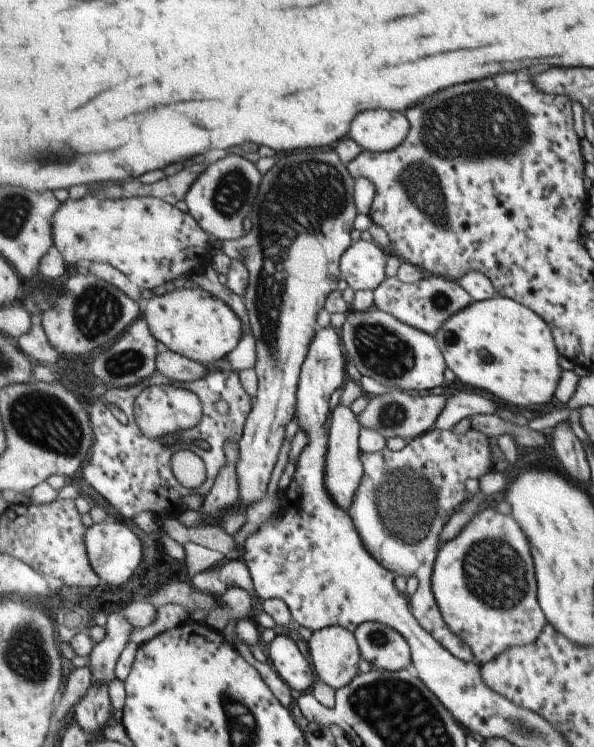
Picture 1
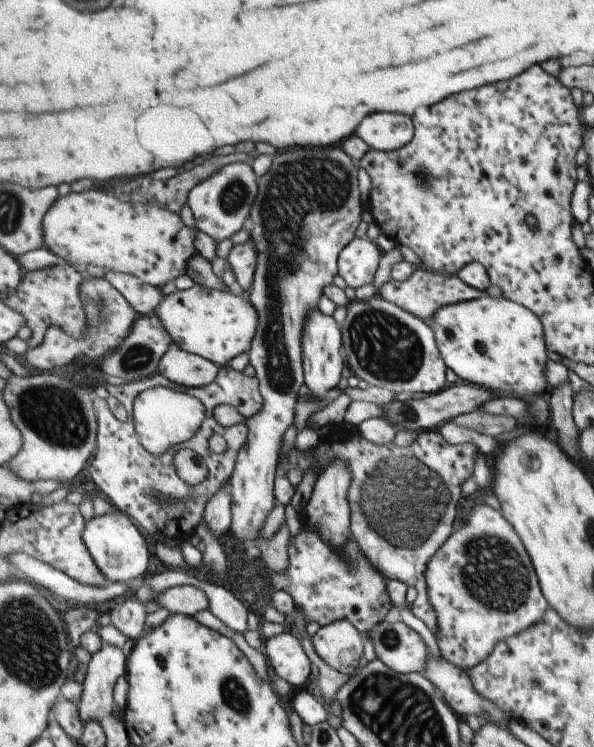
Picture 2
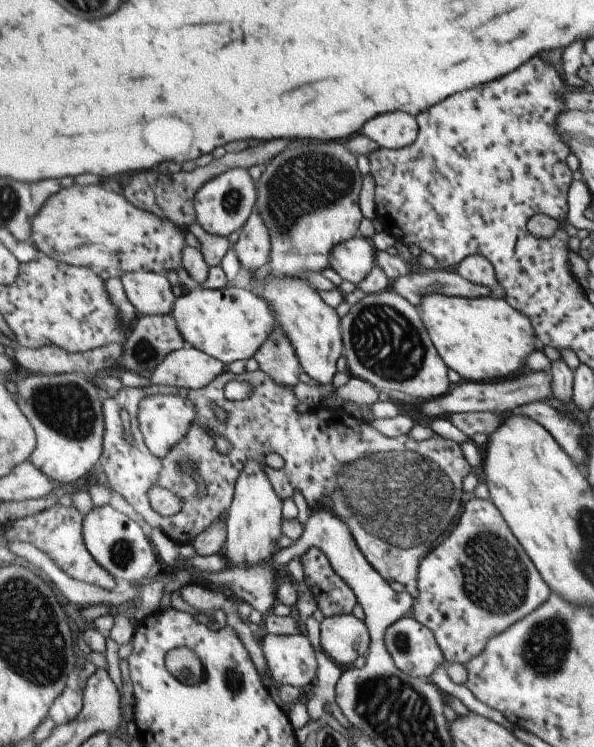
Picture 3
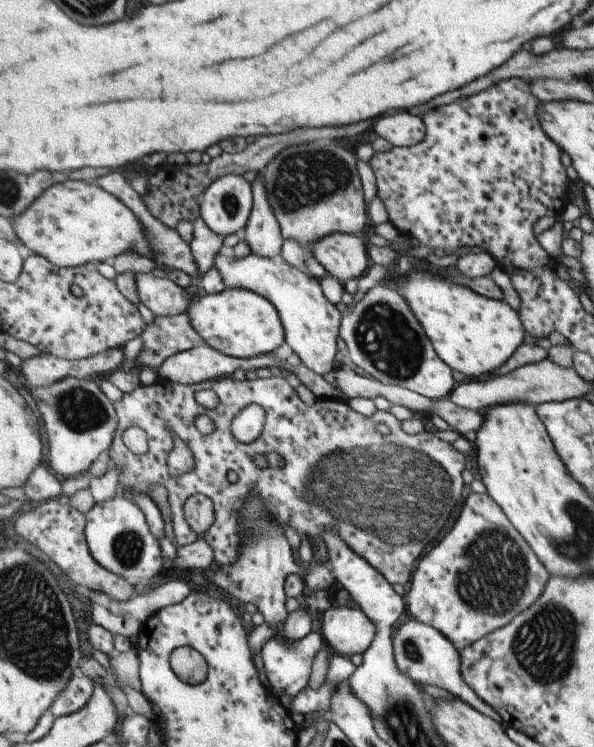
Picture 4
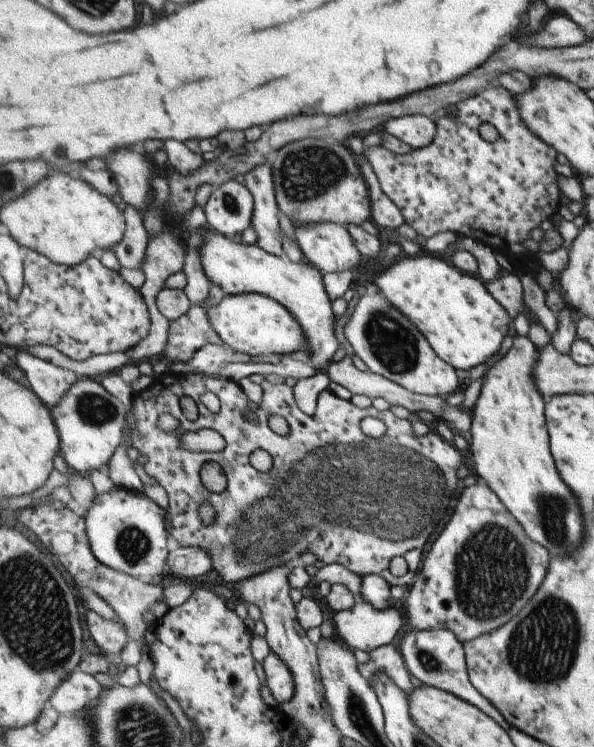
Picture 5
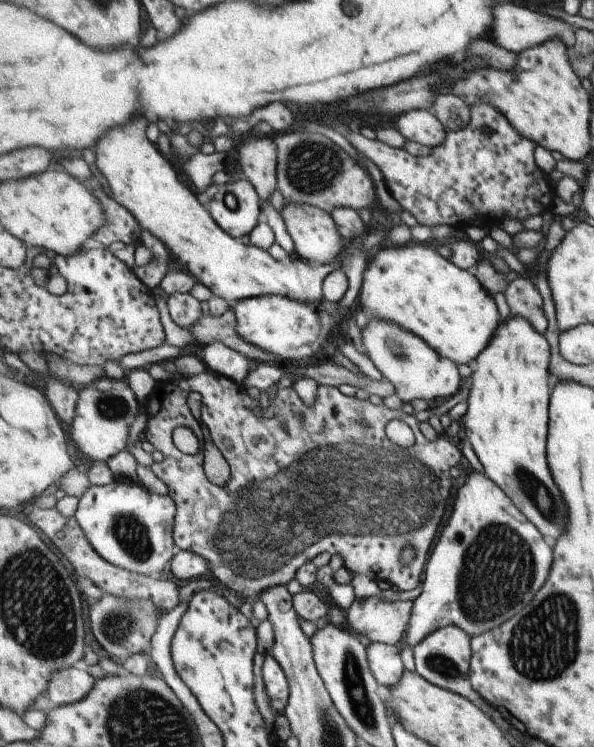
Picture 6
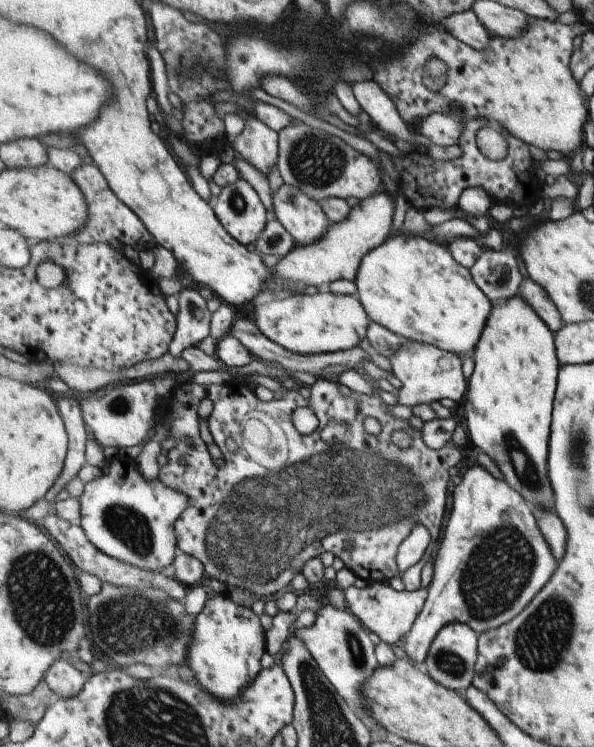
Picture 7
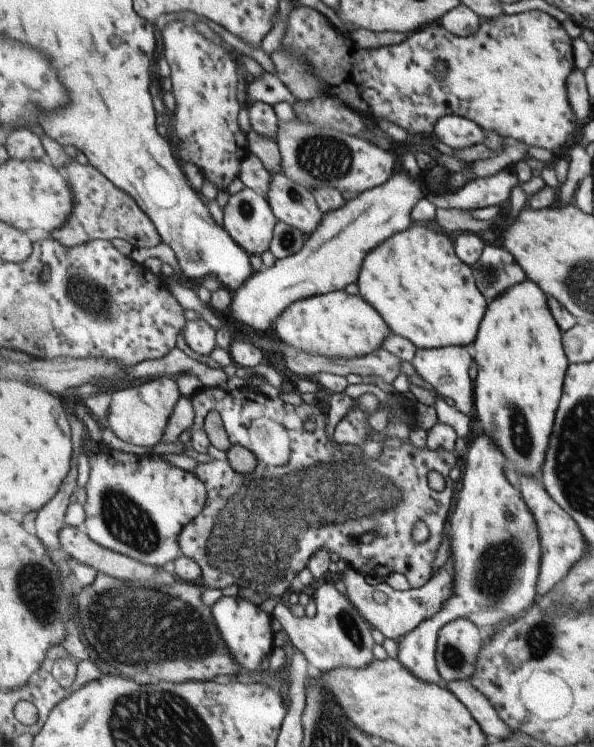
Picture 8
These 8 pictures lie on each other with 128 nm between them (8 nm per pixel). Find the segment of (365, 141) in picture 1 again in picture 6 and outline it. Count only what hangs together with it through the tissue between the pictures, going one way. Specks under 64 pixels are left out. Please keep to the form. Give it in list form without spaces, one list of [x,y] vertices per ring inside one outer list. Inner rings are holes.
[[[415,109],[399,116],[396,128],[409,141],[419,142],[431,148],[441,146],[447,138],[446,125],[435,114],[434,109]]]

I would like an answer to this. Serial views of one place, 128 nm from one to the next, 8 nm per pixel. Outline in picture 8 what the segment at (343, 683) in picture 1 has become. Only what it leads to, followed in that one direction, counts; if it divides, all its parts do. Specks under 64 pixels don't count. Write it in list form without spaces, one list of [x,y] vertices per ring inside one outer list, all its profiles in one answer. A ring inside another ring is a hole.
[[[450,548],[449,560],[434,574],[430,583],[425,584],[422,588],[411,588],[403,592],[391,588],[387,582],[377,585],[368,584],[365,576],[353,566],[348,566],[343,574],[328,575],[326,580],[331,582],[341,580],[345,584],[345,596],[369,622],[372,629],[378,629],[384,637],[399,642],[403,637],[415,631],[415,628],[418,628],[419,624],[422,624],[426,619],[437,615],[442,610],[444,603],[454,595],[453,559],[454,555]]]

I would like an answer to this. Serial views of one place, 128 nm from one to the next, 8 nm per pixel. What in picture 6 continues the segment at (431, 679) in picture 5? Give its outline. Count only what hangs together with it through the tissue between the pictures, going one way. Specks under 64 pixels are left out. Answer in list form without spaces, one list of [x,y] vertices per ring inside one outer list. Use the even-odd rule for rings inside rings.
[[[451,625],[439,629],[431,636],[427,636],[418,647],[412,648],[412,654],[414,655],[417,672],[423,678],[431,681],[431,684],[467,697],[480,708],[486,708],[487,700],[483,698],[482,694],[479,694],[478,689],[473,688],[470,679],[470,666],[474,650],[472,648],[472,637],[463,628]]]

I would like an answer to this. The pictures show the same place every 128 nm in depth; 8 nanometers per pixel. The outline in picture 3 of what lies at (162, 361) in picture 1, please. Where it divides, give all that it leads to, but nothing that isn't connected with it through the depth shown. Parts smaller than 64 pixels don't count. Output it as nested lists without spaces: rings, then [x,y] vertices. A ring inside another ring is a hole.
[[[193,346],[171,352],[151,374],[156,385],[201,389],[227,370],[227,365]]]

